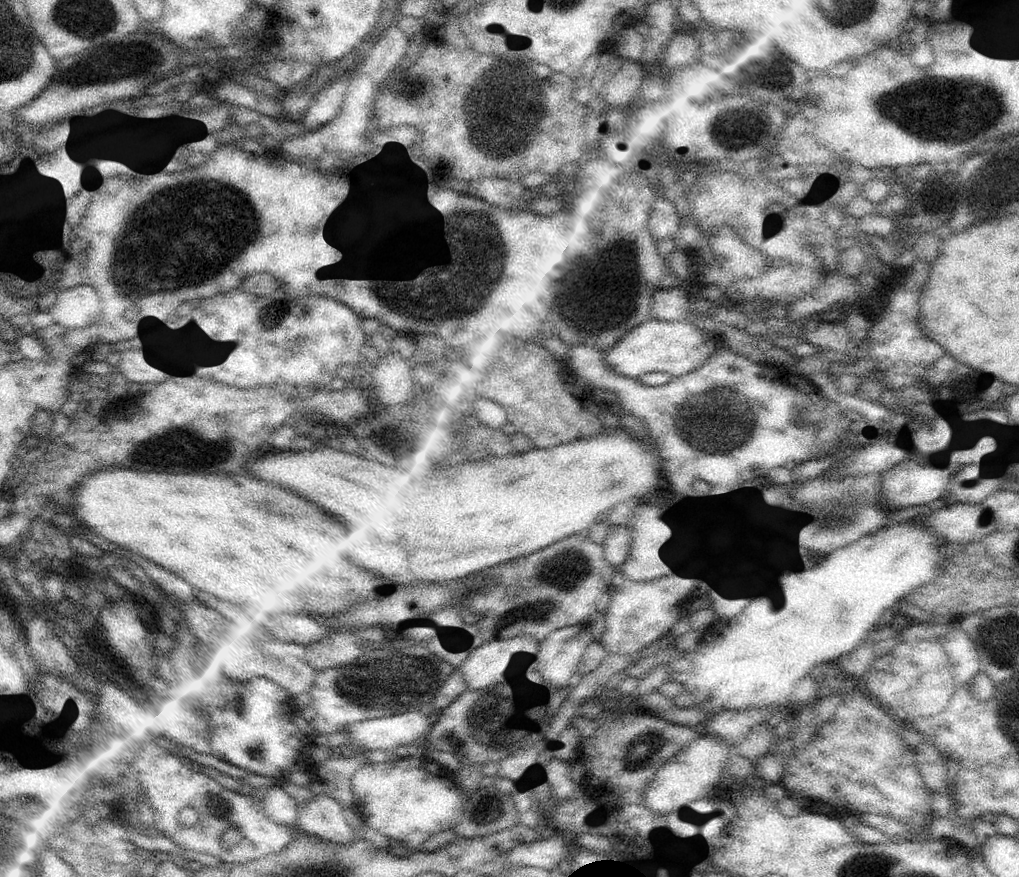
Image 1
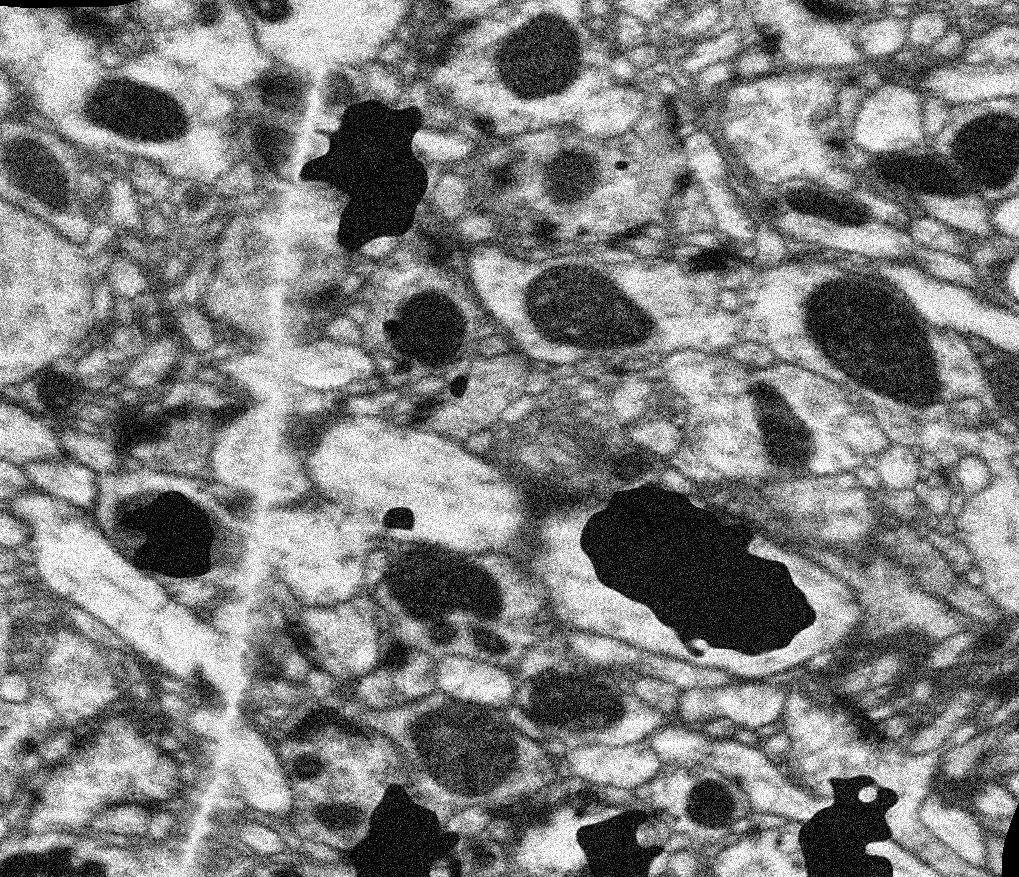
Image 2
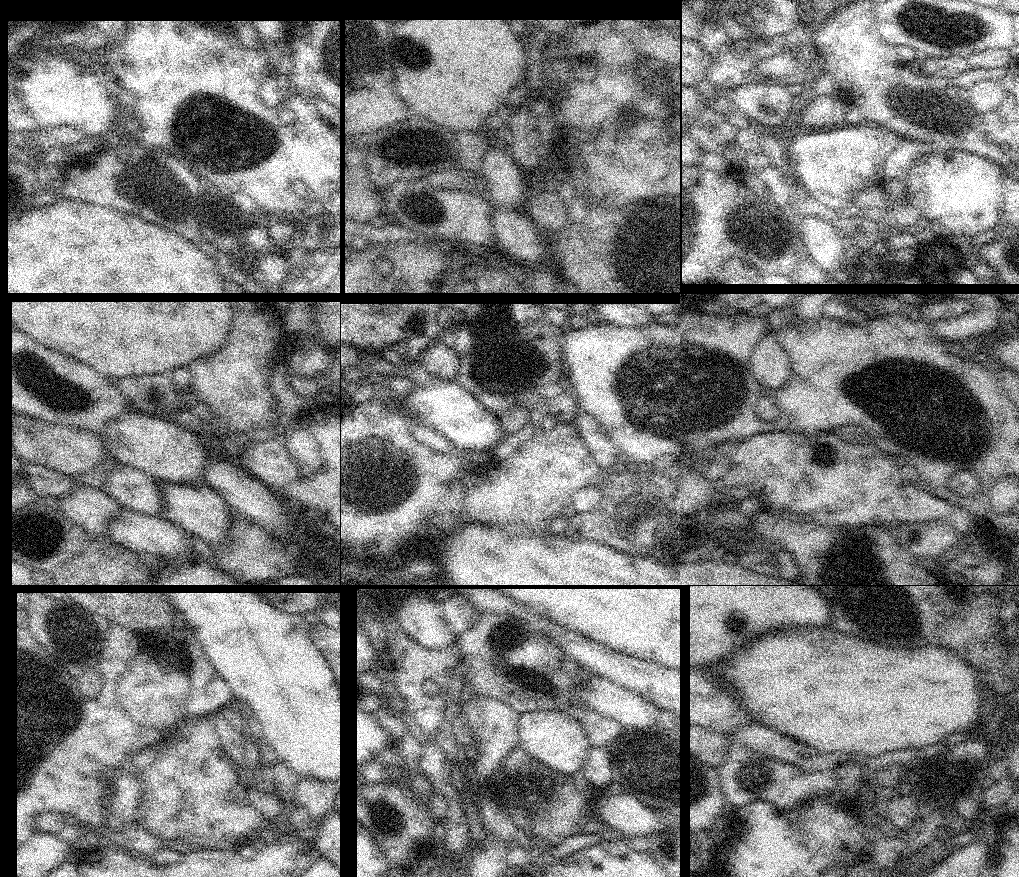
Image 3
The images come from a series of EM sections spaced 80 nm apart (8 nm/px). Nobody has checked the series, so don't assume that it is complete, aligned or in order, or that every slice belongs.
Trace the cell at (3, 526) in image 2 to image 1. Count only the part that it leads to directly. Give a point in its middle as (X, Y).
(959, 522)

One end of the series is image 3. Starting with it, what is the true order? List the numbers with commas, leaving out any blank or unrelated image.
3, 1, 2

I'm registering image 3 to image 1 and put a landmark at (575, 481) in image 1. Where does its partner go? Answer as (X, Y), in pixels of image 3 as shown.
(497, 556)

